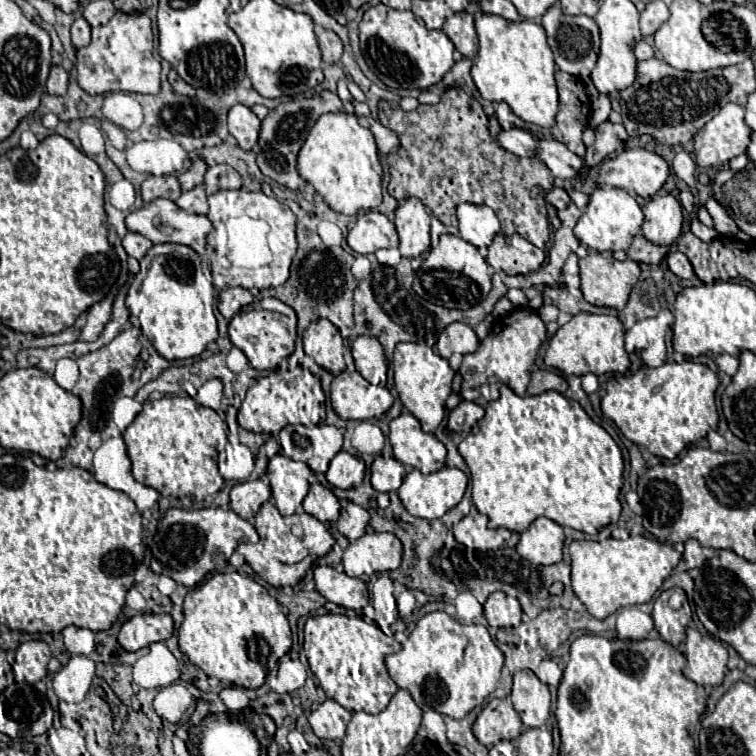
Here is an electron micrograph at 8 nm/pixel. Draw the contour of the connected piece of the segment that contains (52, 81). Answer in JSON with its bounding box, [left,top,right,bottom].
[47,65,69,95]

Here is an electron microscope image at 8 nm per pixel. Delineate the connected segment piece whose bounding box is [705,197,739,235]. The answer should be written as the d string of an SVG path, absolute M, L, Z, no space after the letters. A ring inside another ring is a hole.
M709 197L707 203L705 203L705 207L711 213L711 217L715 221L715 229L717 229L719 235L729 235L729 233L735 235L739 231L739 227L735 225L735 221L729 217L729 213L725 211L725 207L717 199L711 199Z

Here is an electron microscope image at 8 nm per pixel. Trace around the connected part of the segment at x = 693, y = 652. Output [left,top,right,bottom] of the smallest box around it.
[683,628,727,687]

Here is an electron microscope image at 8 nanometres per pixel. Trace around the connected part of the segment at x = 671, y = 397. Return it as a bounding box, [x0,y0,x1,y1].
[601,359,717,459]

